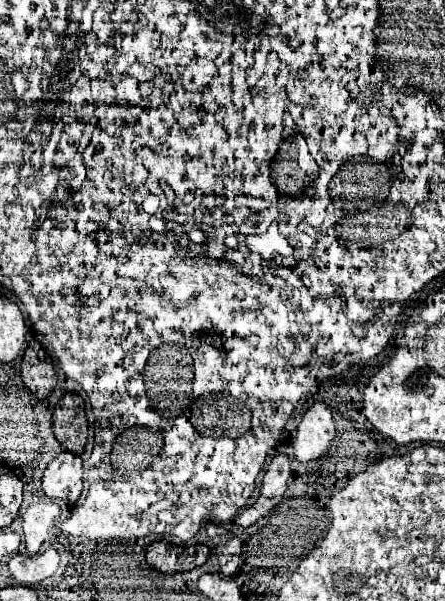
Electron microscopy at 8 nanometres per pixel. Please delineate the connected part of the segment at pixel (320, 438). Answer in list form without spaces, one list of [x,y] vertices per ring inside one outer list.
[[[315,403],[301,419],[293,441],[295,459],[301,463],[319,459],[335,437],[335,421],[325,403]]]

